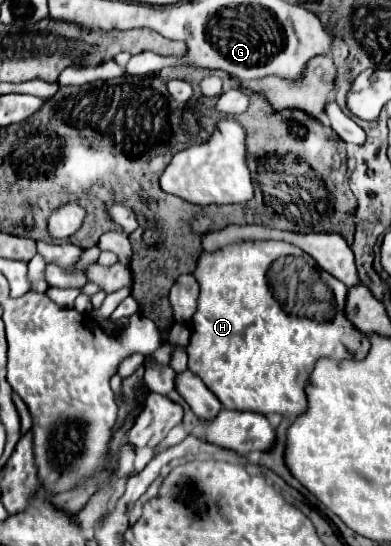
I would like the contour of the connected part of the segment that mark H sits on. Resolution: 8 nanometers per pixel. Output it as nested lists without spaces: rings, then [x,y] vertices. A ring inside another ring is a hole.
[[[264,240],[232,244],[232,248],[216,252],[216,256],[202,252],[194,276],[200,282],[200,298],[196,316],[192,318],[190,344],[186,348],[188,370],[216,394],[226,410],[250,410],[264,416],[274,412],[296,418],[308,408],[304,386],[320,358],[364,360],[370,350],[368,336],[360,334],[344,314],[348,288],[332,274],[324,272],[312,256],[292,244]],[[276,260],[282,262],[272,266]]]

